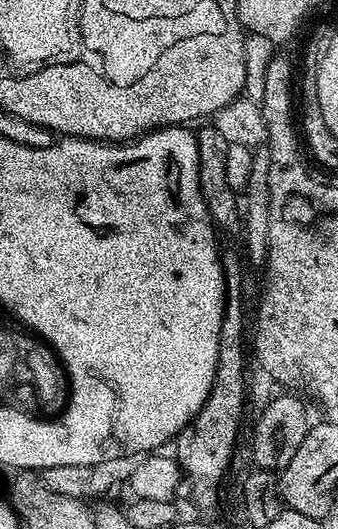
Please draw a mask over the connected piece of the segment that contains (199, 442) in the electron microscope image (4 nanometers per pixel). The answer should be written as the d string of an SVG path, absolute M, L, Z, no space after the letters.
M233 248L221 252L221 275L225 286L225 306L221 314L219 330L219 358L213 379L213 389L207 394L207 402L199 414L175 439L178 442L177 463L181 465L187 488L193 491L193 500L201 508L213 508L217 504L217 487L233 460L237 448L237 431L241 428L241 415L245 412L245 348L247 352L247 324L245 308L241 305L241 283L245 272L241 269L243 256Z

